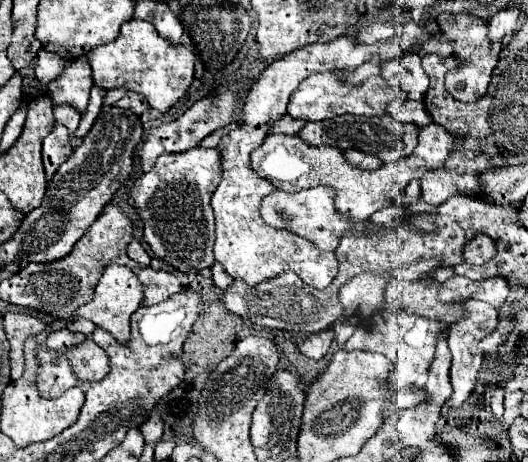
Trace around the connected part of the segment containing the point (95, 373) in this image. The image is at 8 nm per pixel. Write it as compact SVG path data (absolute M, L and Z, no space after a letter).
M91 339L77 345L75 349L67 349L67 361L71 363L79 383L101 381L109 373L107 353L99 345L95 345Z

